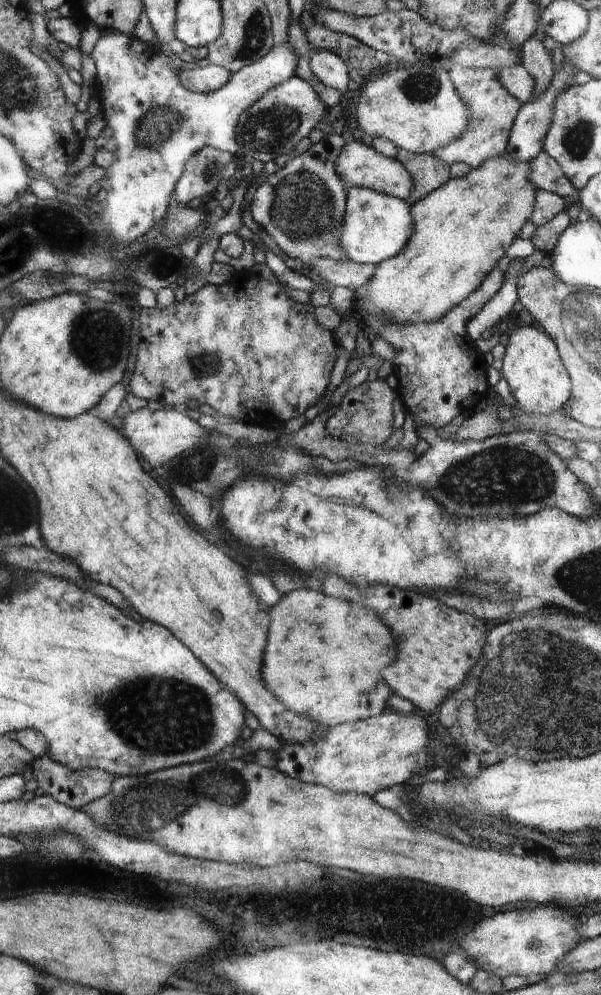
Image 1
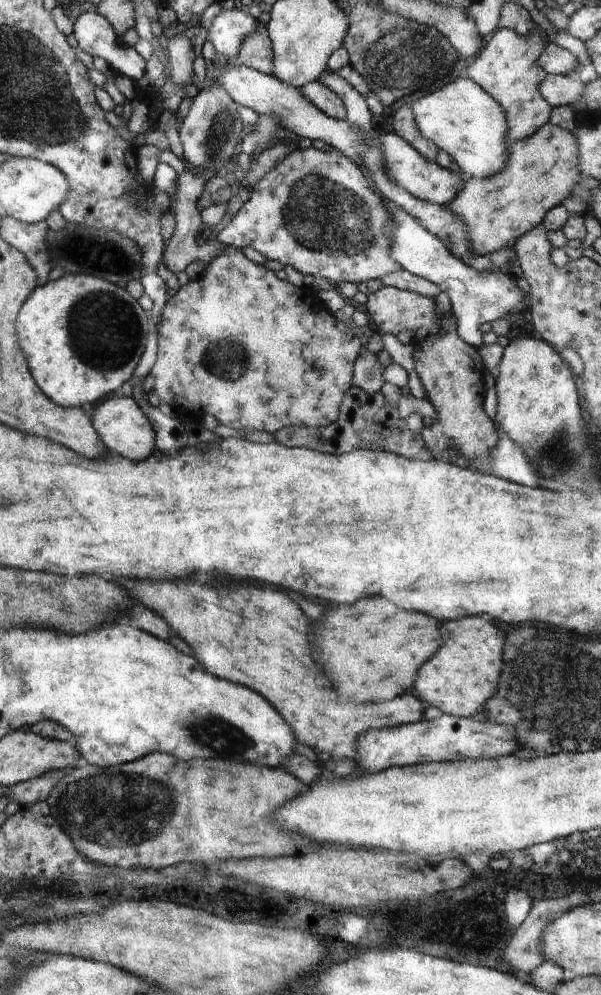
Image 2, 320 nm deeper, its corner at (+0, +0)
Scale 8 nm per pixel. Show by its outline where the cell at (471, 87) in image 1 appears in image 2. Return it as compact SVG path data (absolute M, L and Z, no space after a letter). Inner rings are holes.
M540 28L528 36L520 36L515 30L499 29L483 50L474 57L474 62L466 69L468 79L490 93L503 109L506 110L510 126L508 137L520 141L535 135L551 119L554 108L548 104L542 94L542 83L547 79L547 72L539 65L540 56L547 48L548 36Z

